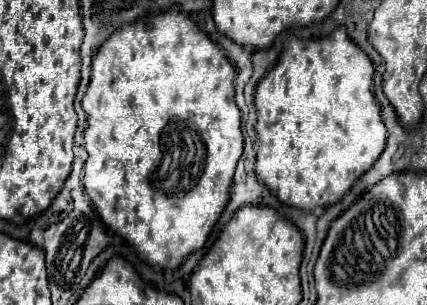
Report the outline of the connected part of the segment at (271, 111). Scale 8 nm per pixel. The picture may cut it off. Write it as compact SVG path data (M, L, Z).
M344 25L324 39L288 37L278 63L258 83L254 105L258 111L256 133L260 149L256 155L258 179L286 205L300 209L326 207L344 197L344 193L372 167L386 147L386 127L380 107L372 93L374 65L370 57L348 39Z

